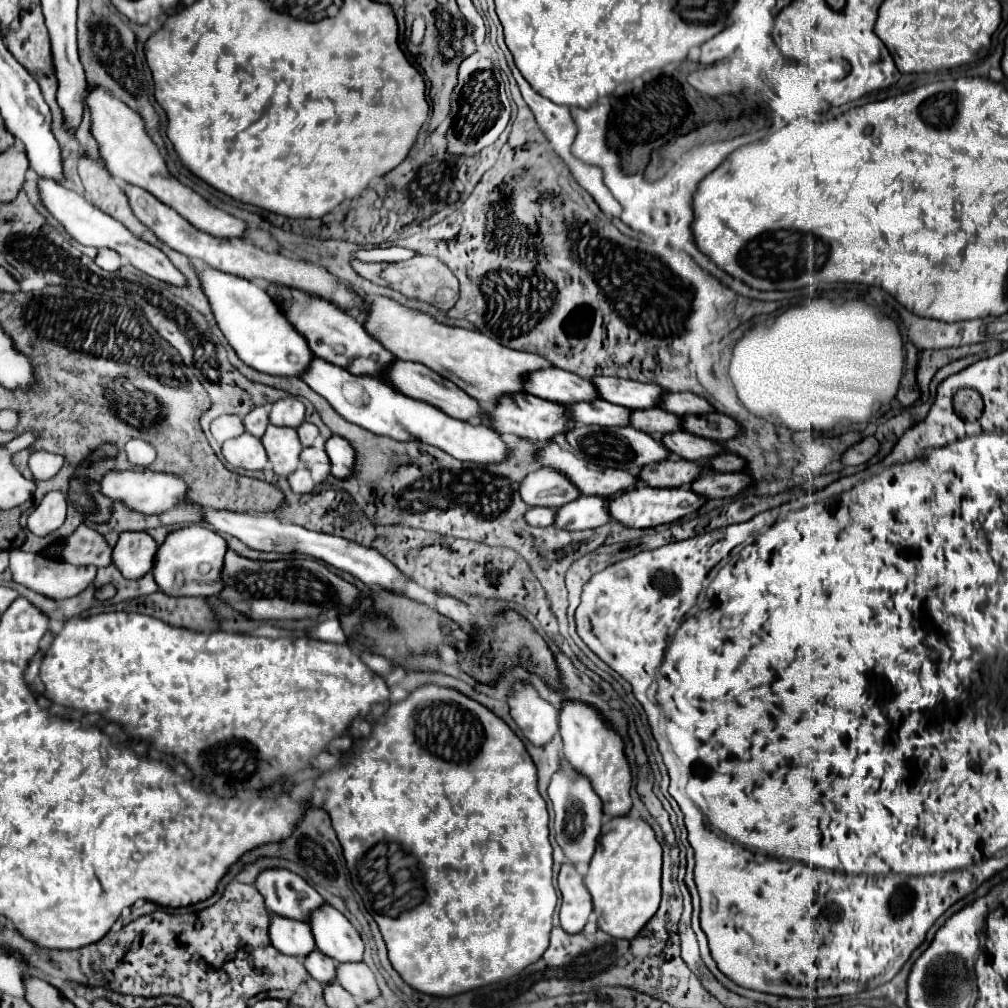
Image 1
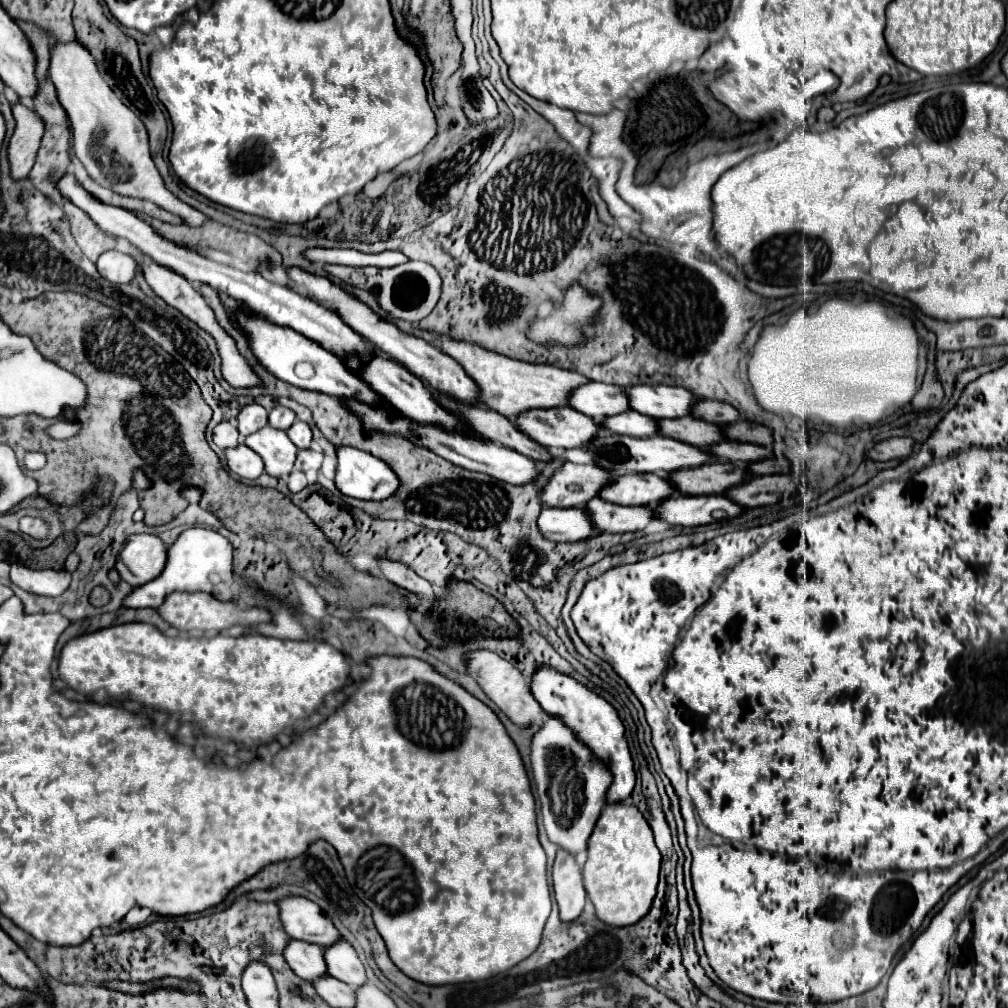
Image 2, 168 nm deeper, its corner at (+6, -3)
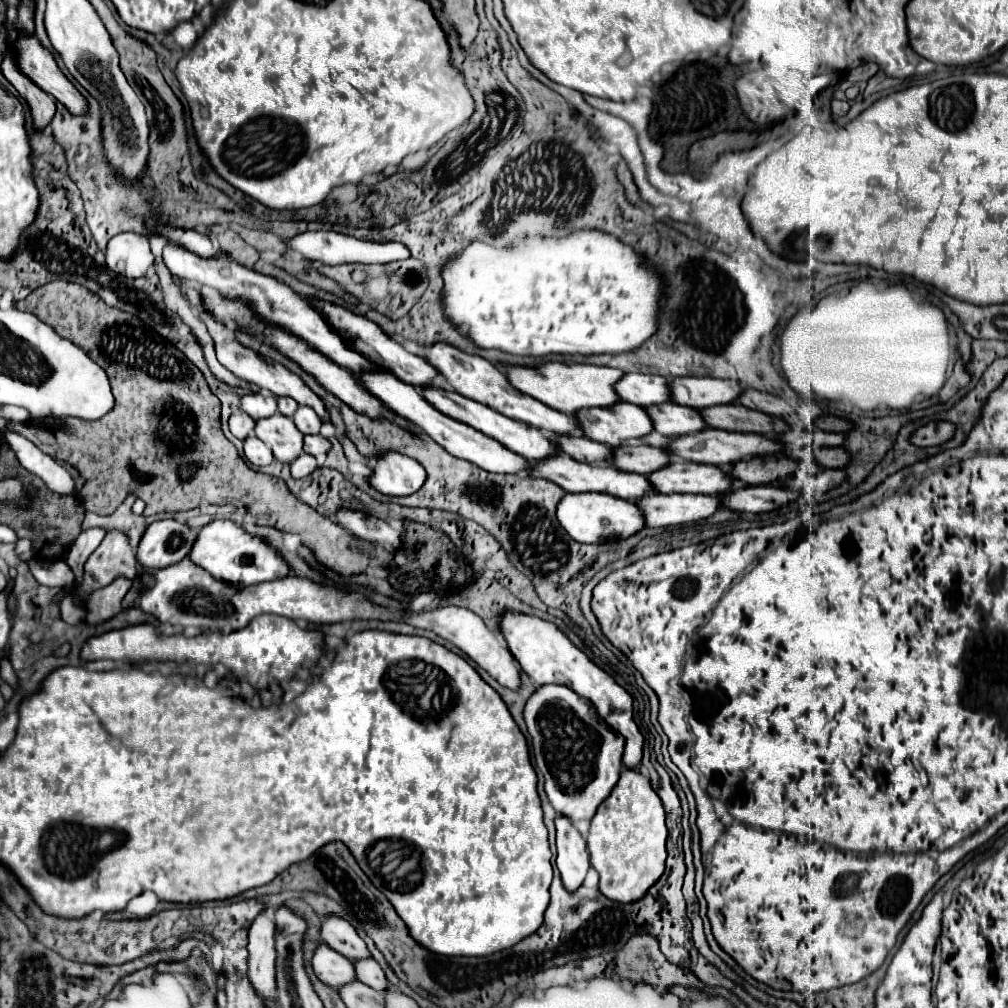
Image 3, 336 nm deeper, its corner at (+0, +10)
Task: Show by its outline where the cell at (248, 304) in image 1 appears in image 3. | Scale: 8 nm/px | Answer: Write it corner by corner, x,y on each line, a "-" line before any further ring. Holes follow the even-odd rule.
364,371
362,375
356,375
356,379
362,383
362,387
368,393
372,393
376,399
380,399
388,409
392,409
396,415
402,415
402,419
406,419
410,425
418,427
424,435
434,439
438,445
442,445
454,457
476,463
478,467
492,471
492,473
522,473
530,467
530,463
524,457
512,453
510,449
506,449
498,441
486,437
484,433
480,433
468,425
462,425
462,423
442,415
440,411
436,411
430,403
426,403
426,399
416,391
416,387
402,383
392,373
388,373
388,371

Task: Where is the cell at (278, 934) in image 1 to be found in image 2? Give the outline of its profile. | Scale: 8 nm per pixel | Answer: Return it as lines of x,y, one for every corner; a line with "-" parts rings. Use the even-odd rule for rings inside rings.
290,940
290,944
284,950
284,956
286,956
288,966
302,980
312,982
328,974
328,968
324,964
324,950
316,944
306,944
302,940

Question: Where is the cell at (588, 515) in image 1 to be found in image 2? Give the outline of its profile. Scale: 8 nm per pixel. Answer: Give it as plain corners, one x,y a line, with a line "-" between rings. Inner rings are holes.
590,500
586,504
592,524
600,532
640,532
656,520
654,506
616,506
606,500

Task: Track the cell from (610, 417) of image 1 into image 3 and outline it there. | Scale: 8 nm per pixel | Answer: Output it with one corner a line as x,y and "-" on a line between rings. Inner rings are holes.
668,401
660,405
650,405
644,409
650,415
654,429
666,437
678,437
678,435
706,429
706,423
702,421
698,409
692,409
692,407
682,407

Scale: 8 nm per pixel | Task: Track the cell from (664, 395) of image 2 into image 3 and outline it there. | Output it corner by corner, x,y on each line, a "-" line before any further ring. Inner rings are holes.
674,377
670,381
670,399
678,405
686,405
694,409
734,403
740,391
742,391
740,385
728,379

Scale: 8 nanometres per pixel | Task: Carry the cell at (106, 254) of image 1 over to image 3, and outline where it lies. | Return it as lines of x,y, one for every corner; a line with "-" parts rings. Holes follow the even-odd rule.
120,233
108,241
106,263
112,271
124,277
142,277
152,265
154,255
148,245
148,237
138,233

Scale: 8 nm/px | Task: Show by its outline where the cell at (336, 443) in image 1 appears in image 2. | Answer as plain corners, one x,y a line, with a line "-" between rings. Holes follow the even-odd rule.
342,446
338,448
336,488
344,496
380,502
396,494
400,478
384,460
356,448

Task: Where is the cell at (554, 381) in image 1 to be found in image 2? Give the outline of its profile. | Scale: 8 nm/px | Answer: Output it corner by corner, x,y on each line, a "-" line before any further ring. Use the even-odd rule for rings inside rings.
588,382
576,388
570,398
570,406
598,422
608,416
616,416
620,412
630,410
626,390
602,382

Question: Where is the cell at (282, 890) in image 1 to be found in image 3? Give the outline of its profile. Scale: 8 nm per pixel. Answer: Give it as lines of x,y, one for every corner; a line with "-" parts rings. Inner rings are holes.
326,915
320,923
320,937
326,945
330,945
334,951
342,953
348,959
362,959
368,957
370,951
362,937
356,933
356,929
342,917

